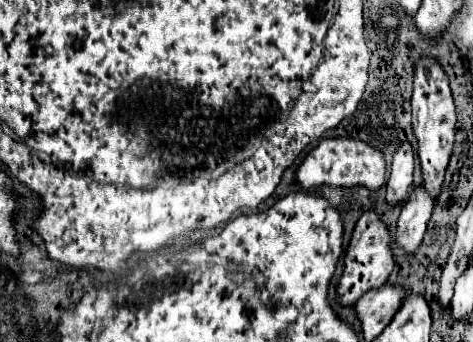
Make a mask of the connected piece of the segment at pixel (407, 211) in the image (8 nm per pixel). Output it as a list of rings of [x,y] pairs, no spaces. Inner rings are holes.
[[[415,185],[405,197],[401,205],[401,217],[397,221],[397,245],[401,245],[407,253],[415,253],[423,241],[433,205],[435,201],[423,185]]]

